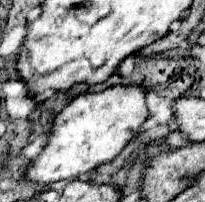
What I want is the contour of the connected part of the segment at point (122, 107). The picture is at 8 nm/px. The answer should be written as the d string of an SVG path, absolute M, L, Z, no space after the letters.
M112 86L98 94L82 94L74 98L56 114L48 144L26 168L24 180L44 186L60 180L78 180L92 168L116 158L148 118L144 96L146 90L140 86Z

